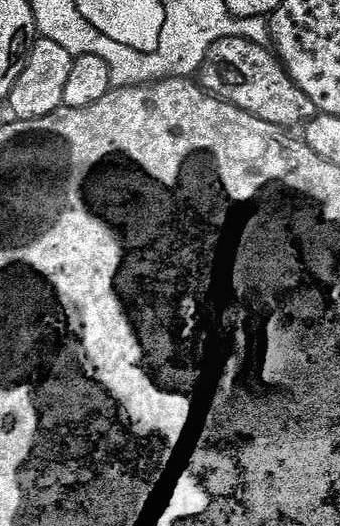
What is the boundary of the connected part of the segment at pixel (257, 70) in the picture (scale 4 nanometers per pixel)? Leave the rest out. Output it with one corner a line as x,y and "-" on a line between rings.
223,37
217,40
198,70
197,82
221,101
282,128
302,127
319,112
314,101
291,80
276,53
254,39

